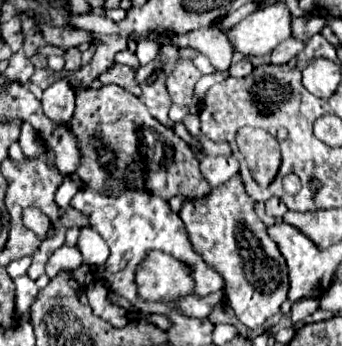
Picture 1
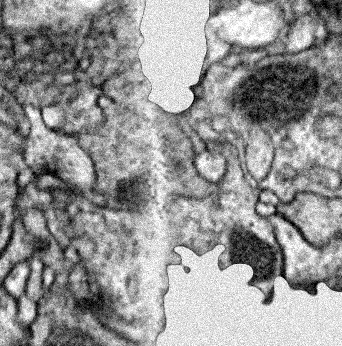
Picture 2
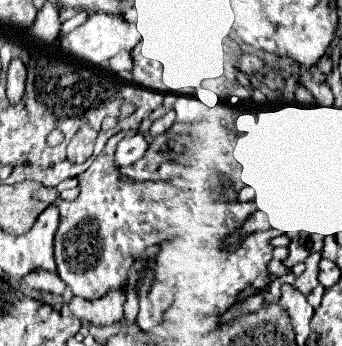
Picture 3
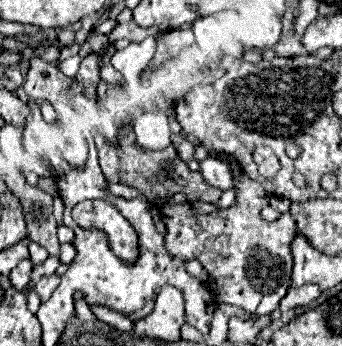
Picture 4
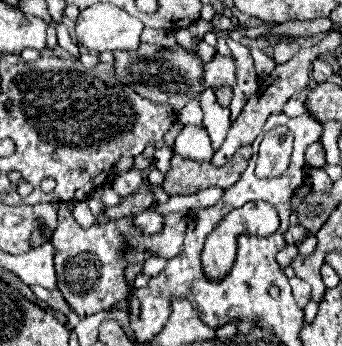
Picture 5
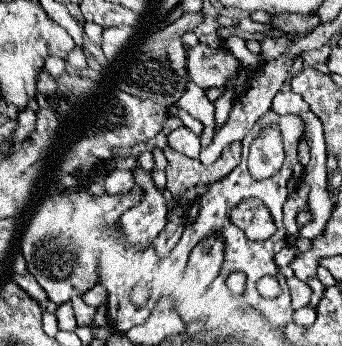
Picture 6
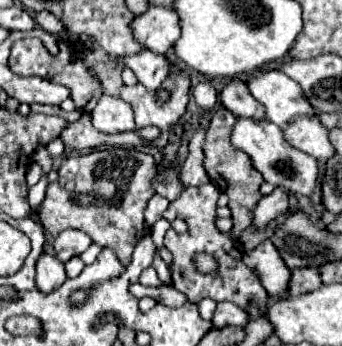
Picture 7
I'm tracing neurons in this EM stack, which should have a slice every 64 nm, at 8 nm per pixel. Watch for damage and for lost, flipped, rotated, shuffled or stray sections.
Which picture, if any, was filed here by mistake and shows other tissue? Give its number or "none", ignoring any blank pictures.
7

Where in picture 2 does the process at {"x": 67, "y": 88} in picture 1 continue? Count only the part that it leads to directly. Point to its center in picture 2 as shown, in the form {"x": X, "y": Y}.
{"x": 54, "y": 117}

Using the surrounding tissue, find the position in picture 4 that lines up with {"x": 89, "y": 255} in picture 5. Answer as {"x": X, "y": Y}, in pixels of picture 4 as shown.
{"x": 258, "y": 252}

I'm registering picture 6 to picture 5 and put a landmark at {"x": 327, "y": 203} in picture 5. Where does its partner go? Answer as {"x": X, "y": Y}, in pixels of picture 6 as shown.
{"x": 319, "y": 210}

